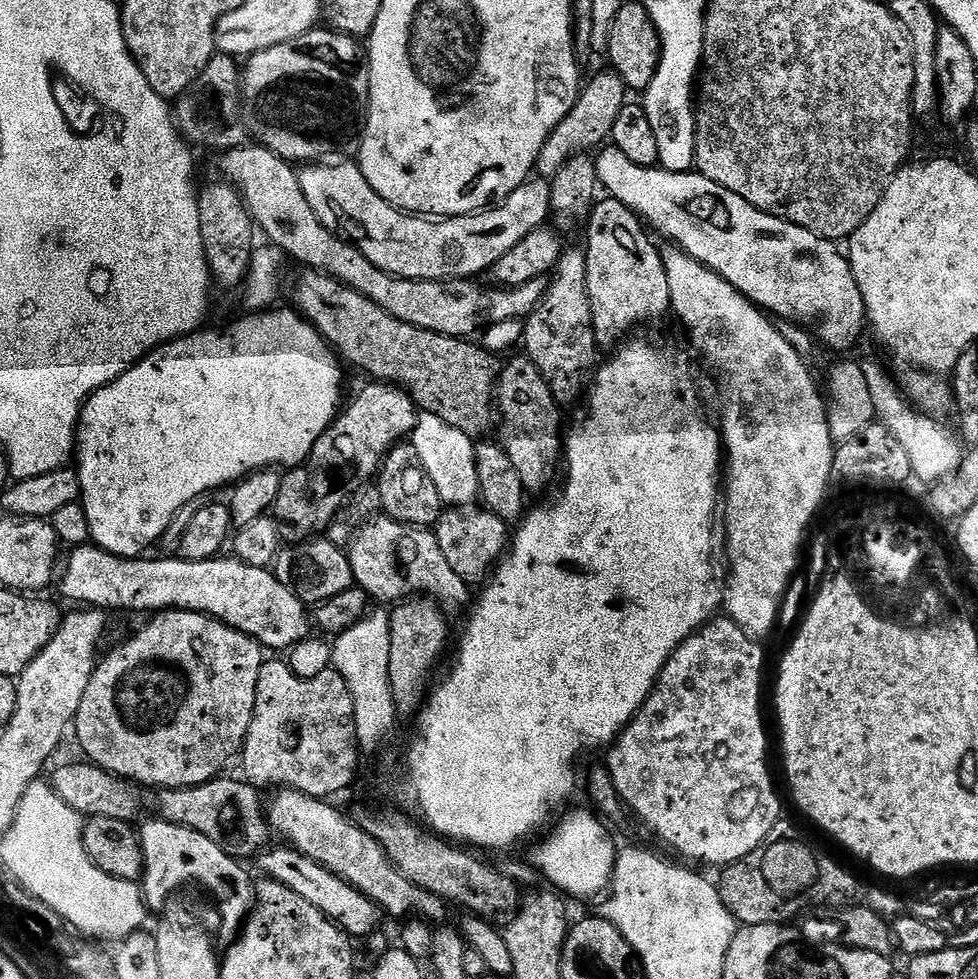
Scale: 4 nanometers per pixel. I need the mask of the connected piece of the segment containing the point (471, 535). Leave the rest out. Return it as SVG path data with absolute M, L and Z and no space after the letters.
M448 508L441 511L434 531L438 538L438 547L442 549L442 555L453 568L454 574L458 574L458 578L462 578L465 584L476 586L495 569L507 553L510 547L510 524L490 511L472 511L476 510Z

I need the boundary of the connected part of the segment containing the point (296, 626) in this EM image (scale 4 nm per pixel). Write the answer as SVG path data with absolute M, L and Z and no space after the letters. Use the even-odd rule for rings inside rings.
M91 542L73 547L69 552L72 553L65 564L63 561L58 584L60 580L61 594L73 600L76 603L73 605L107 610L109 613L119 608L147 614L167 609L203 612L254 638L268 650L290 650L295 644L309 639L309 609L296 597L294 590L286 590L286 586L278 582L275 571L268 568L250 566L228 554L202 562L119 556L97 548Z

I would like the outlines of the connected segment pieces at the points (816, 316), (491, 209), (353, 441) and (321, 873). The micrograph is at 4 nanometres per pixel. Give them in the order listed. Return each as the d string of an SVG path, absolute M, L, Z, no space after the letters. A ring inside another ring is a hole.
M625 163L623 167L624 172L606 172L606 170L600 172L600 184L602 185L603 191L605 188L605 190L608 191L605 193L607 193L611 199L622 202L627 208L631 208L653 233L661 232L661 234L668 239L665 241L671 242L675 247L681 248L683 252L690 254L690 258L702 262L710 270L714 270L722 278L726 278L726 282L730 282L730 286L737 288L750 303L763 310L769 317L775 318L777 321L789 320L792 324L812 324L813 334L816 335L826 347L833 348L836 352L844 352L840 354L850 353L848 351L859 342L860 335L866 332L864 299L862 298L862 290L858 290L858 282L854 278L848 257L842 251L839 243L822 238L802 226L791 224L782 218L771 216L768 212L763 212L754 206L750 206L750 202L746 202L746 198L738 198L738 194L734 194L734 190L726 190L726 186L718 186L718 182L710 182L710 178L700 175L700 173L695 170L690 172L668 172L665 168L659 166L655 168L643 168L642 166L634 166L629 163Z
M313 162L301 167L298 172L302 194L310 202L310 210L330 231L355 244L374 266L378 266L391 276L401 276L407 280L466 280L479 277L479 272L487 273L495 268L497 262L506 258L522 238L526 238L536 228L549 223L552 212L552 186L547 179L532 178L518 190L514 190L499 206L489 206L479 212L470 212L467 216L447 218L425 218L400 211L390 202L386 202L366 182L359 163L356 162Z
M368 382L368 385L353 398L336 417L336 421L324 431L323 439L334 451L340 452L332 464L348 480L368 482L379 473L388 451L396 447L411 433L416 425L418 409L412 403L410 393L399 384ZM349 403L349 404L348 404Z
M272 846L259 853L260 868L267 879L282 882L282 886L294 890L294 894L306 898L306 902L310 902L310 906L318 906L318 910L322 910L322 914L326 914L335 924L339 924L349 937L368 936L375 930L376 923L382 920L382 913L373 900L366 898L366 894L354 890L354 886L350 886L342 878L338 878L338 874L334 874L320 864L315 864L310 858L306 858L306 854L296 851L291 846L283 847Z

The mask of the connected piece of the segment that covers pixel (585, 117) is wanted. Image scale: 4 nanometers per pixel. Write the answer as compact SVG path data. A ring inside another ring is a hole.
M614 71L600 72L592 81L581 87L579 96L576 97L574 106L566 118L557 126L548 140L542 146L542 150L536 159L535 171L541 177L551 178L556 171L572 156L591 153L591 148L596 148L600 143L607 141L614 130L614 122L618 114L622 114L626 103L626 89L622 78Z

